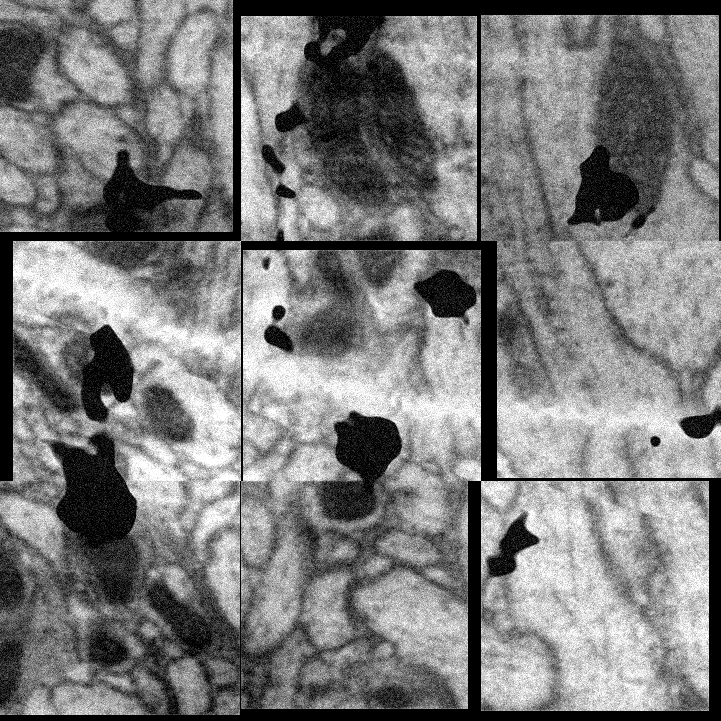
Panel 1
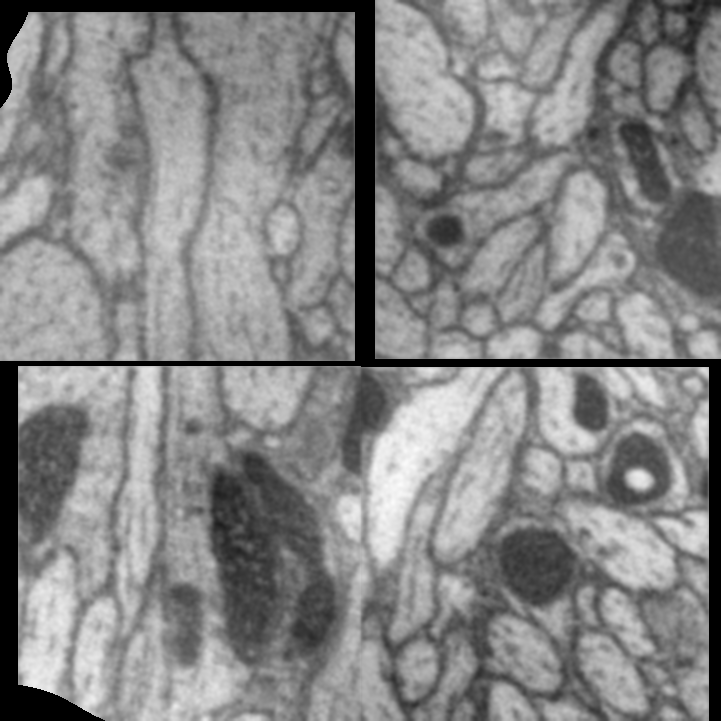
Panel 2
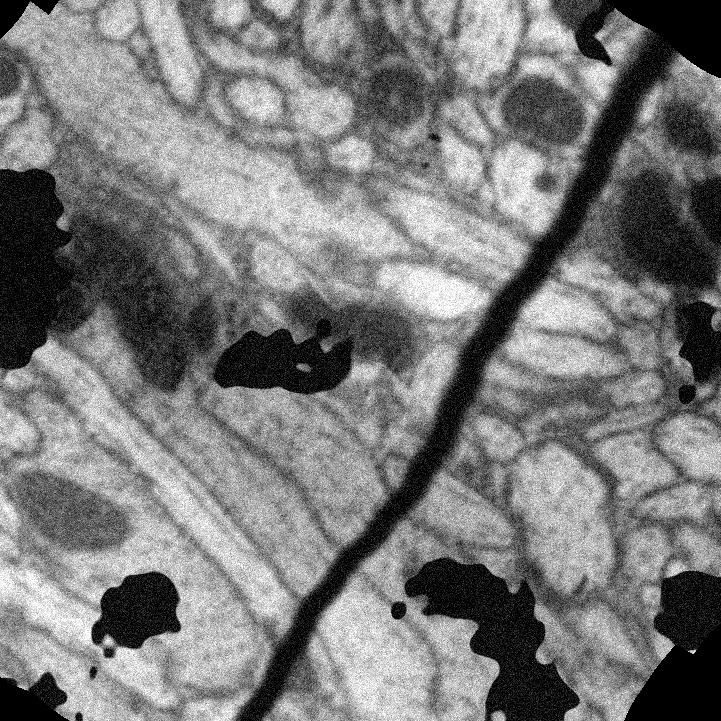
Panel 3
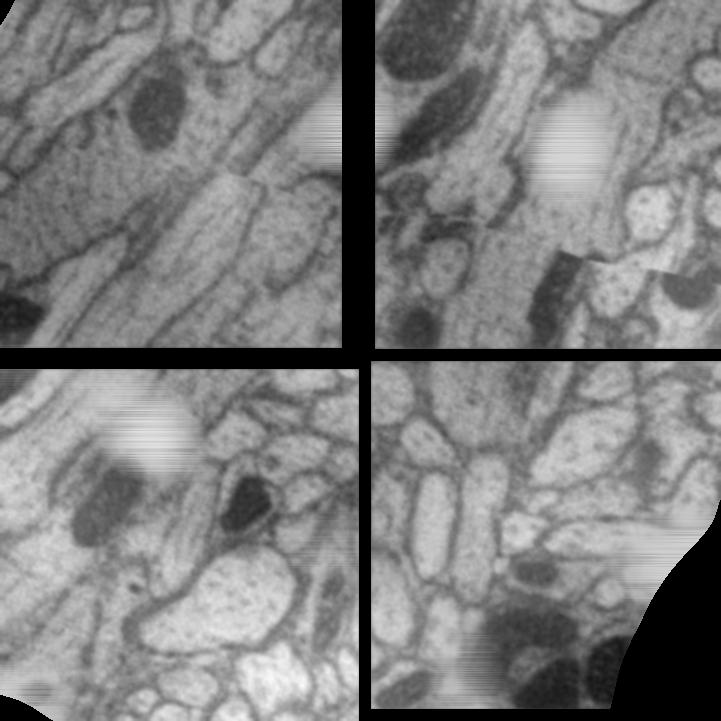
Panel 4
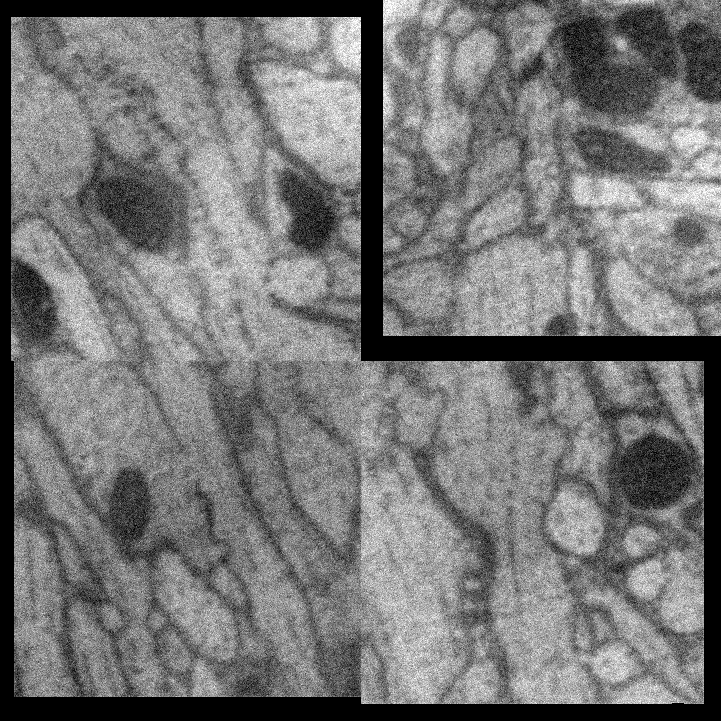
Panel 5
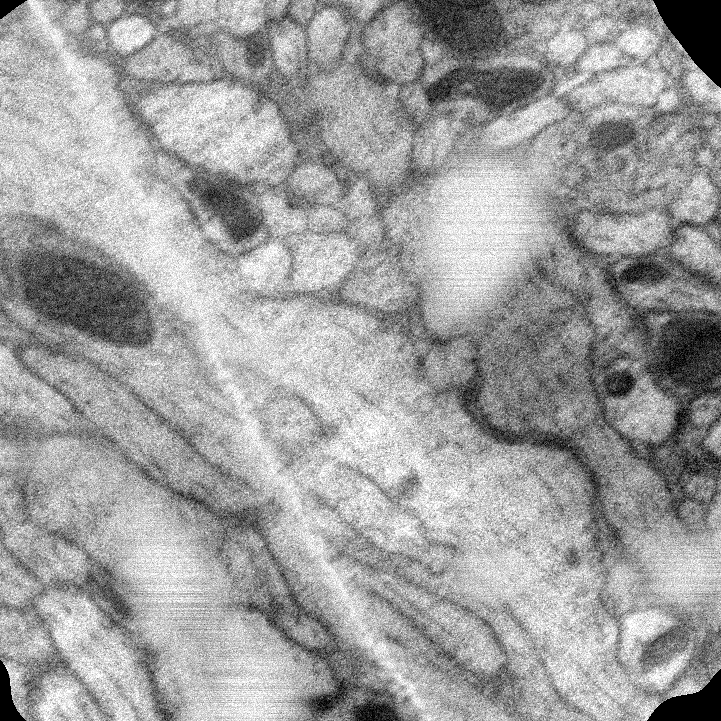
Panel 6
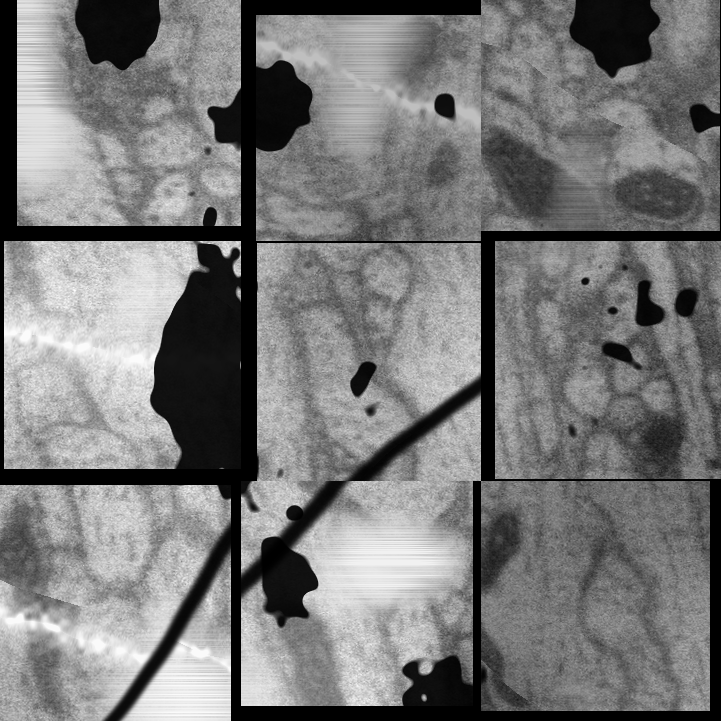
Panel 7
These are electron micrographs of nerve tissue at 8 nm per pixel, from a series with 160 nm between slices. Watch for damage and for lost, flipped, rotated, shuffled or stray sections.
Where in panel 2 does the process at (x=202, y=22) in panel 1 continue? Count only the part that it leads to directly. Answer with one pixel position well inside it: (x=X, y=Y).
(x=417, y=664)

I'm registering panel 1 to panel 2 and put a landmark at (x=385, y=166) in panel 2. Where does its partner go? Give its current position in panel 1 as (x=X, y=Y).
(x=416, y=543)

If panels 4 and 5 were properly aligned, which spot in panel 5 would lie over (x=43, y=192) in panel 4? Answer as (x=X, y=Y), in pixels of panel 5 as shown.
(x=66, y=429)

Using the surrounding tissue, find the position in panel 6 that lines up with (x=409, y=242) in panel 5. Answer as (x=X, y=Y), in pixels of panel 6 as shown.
(x=342, y=253)

